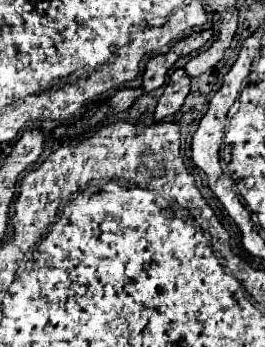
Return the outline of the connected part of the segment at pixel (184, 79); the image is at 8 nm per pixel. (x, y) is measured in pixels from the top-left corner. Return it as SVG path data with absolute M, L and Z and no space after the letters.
M176 69L170 75L170 81L156 105L156 113L154 113L156 121L162 121L164 117L174 115L182 107L188 91L190 91L190 77L184 73L184 69Z

